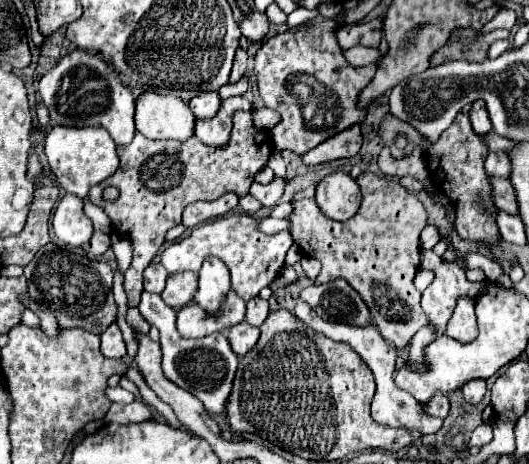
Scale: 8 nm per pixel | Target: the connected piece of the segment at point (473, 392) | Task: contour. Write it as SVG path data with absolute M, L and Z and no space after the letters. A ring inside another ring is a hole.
M469 380L469 382L463 384L461 392L463 392L465 402L469 402L469 404L479 404L481 398L485 396L485 380Z

